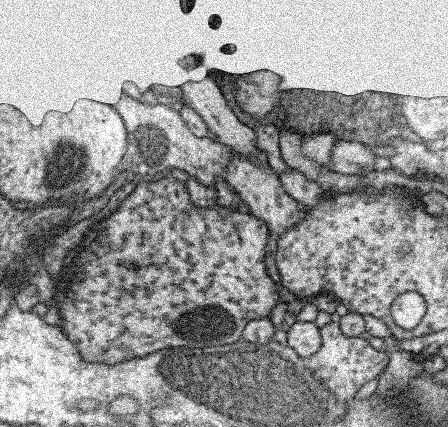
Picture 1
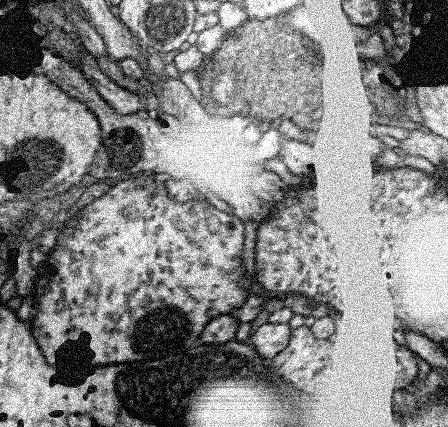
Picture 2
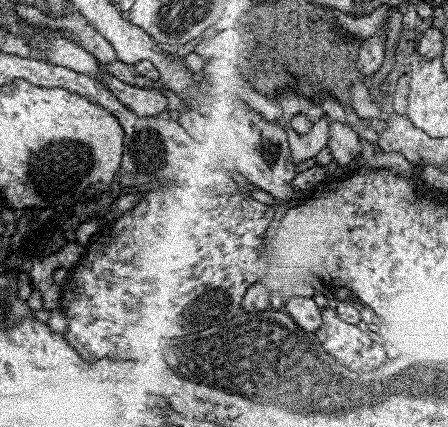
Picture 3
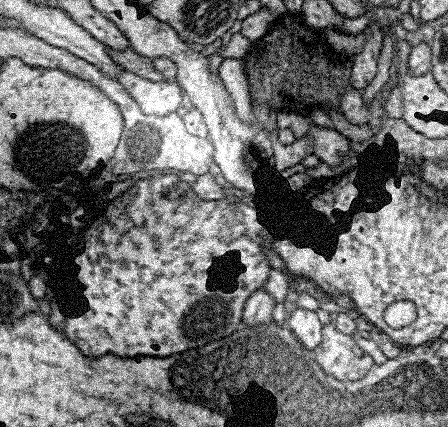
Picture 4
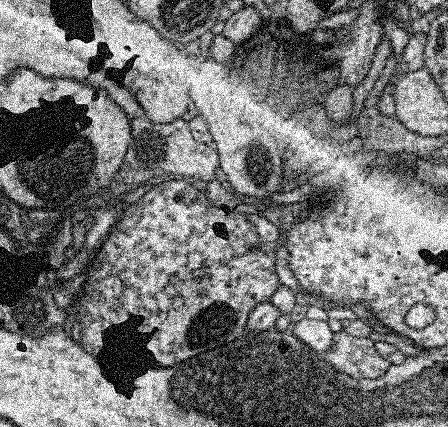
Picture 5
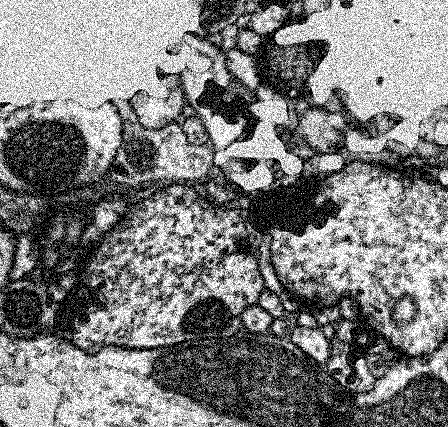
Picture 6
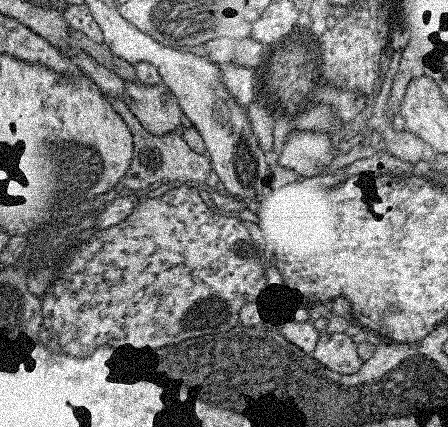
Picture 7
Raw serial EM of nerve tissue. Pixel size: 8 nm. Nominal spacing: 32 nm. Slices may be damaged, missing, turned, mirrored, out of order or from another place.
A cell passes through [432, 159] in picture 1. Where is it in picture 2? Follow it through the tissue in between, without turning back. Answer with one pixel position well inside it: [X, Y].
[443, 153]

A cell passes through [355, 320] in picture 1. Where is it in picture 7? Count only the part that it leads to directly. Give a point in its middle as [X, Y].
[337, 326]

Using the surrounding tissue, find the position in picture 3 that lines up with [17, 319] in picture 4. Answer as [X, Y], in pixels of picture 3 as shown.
[16, 329]

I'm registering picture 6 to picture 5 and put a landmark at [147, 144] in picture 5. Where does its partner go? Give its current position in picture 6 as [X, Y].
[138, 151]

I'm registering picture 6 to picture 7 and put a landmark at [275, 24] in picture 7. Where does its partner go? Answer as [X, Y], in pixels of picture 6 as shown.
[270, 19]

